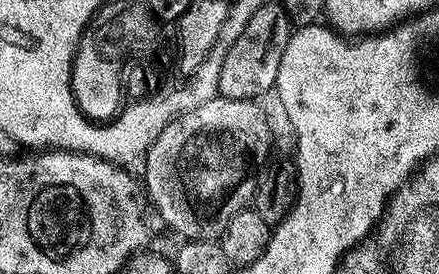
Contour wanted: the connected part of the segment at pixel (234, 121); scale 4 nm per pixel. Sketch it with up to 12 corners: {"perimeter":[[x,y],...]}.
{"perimeter":[[215,96],[146,151],[183,239],[217,239],[271,157],[257,101]]}

